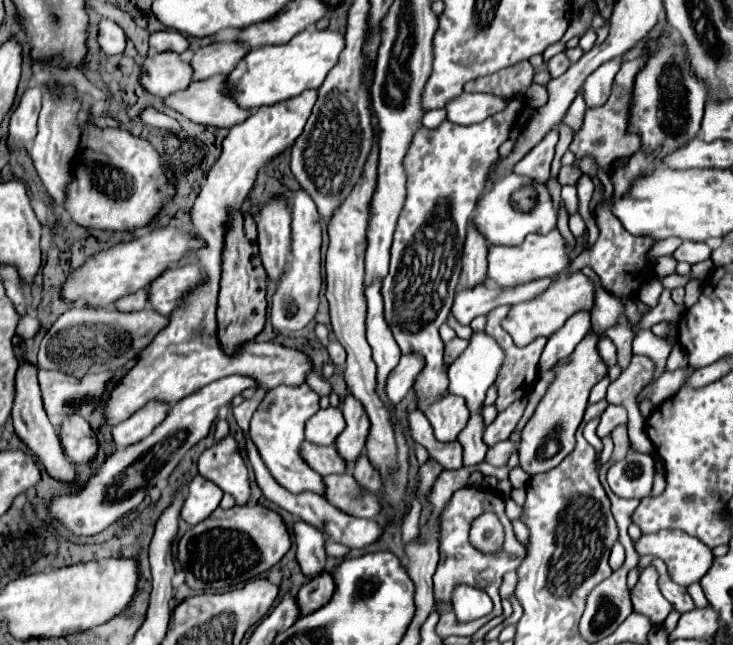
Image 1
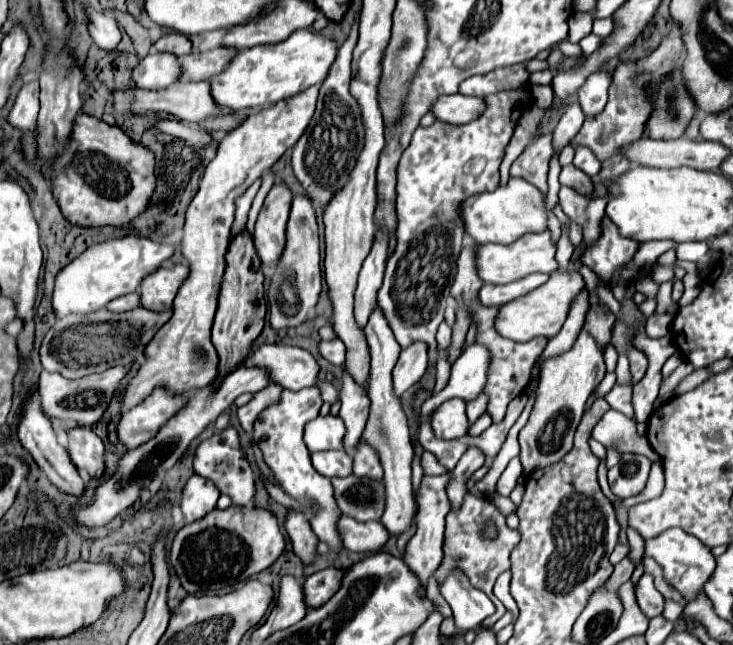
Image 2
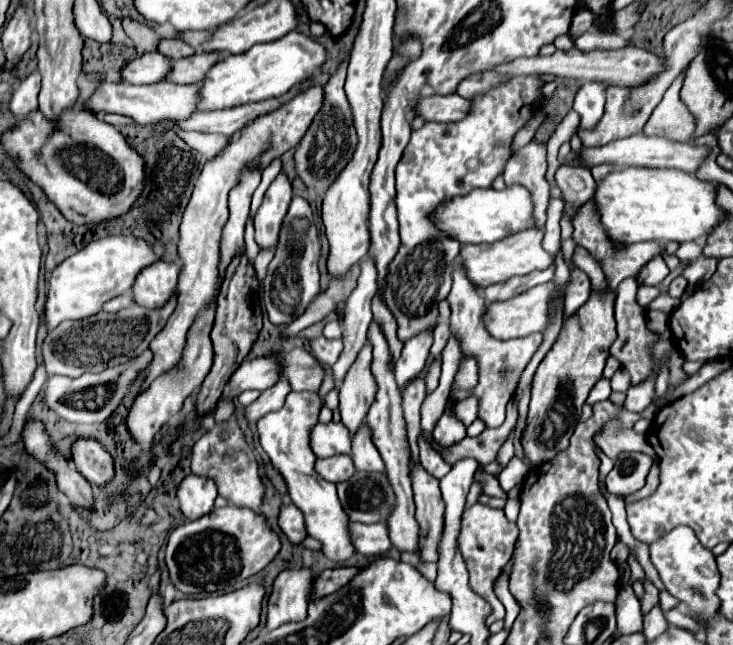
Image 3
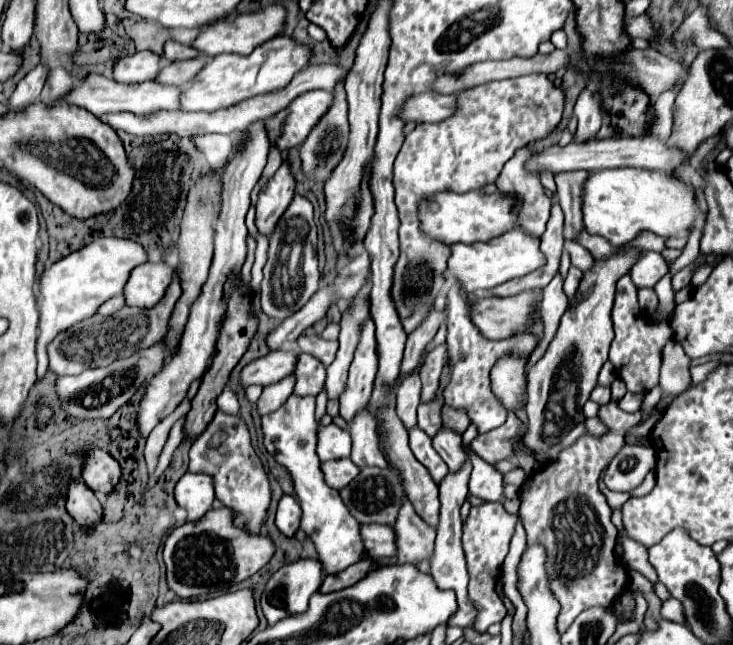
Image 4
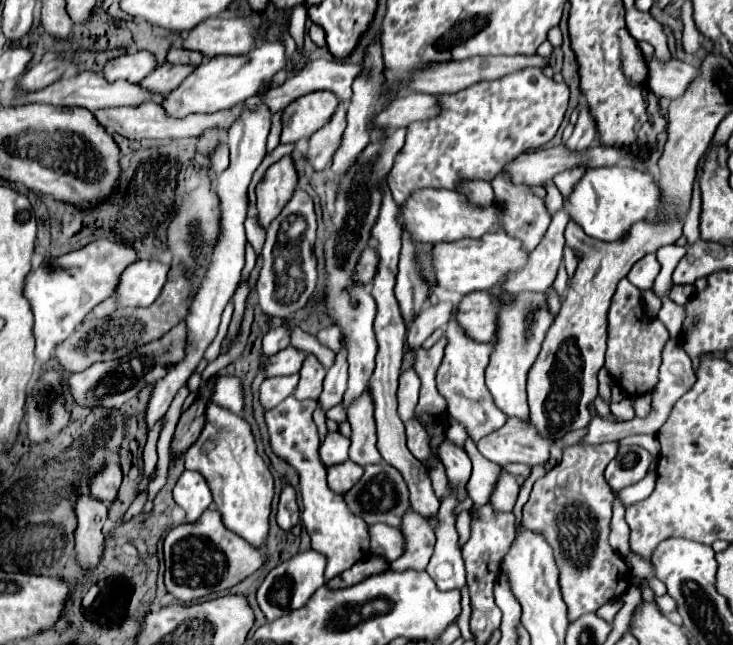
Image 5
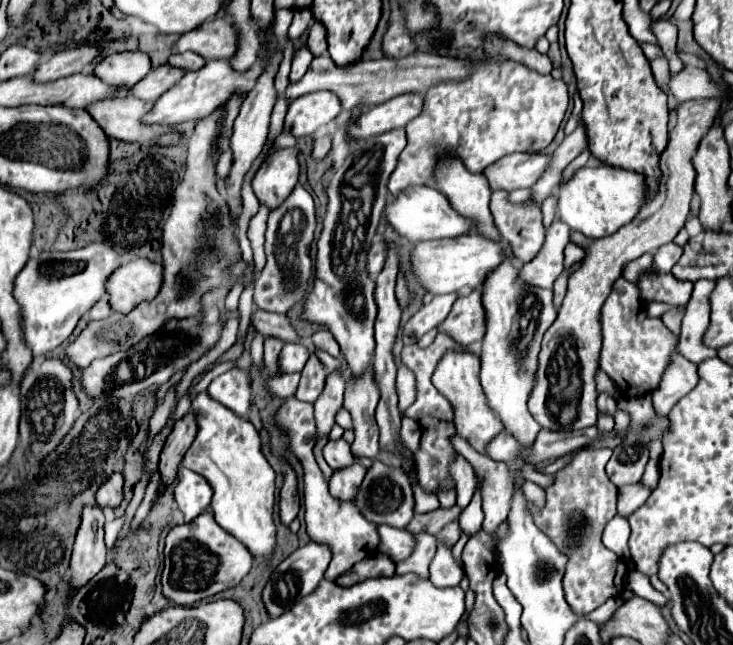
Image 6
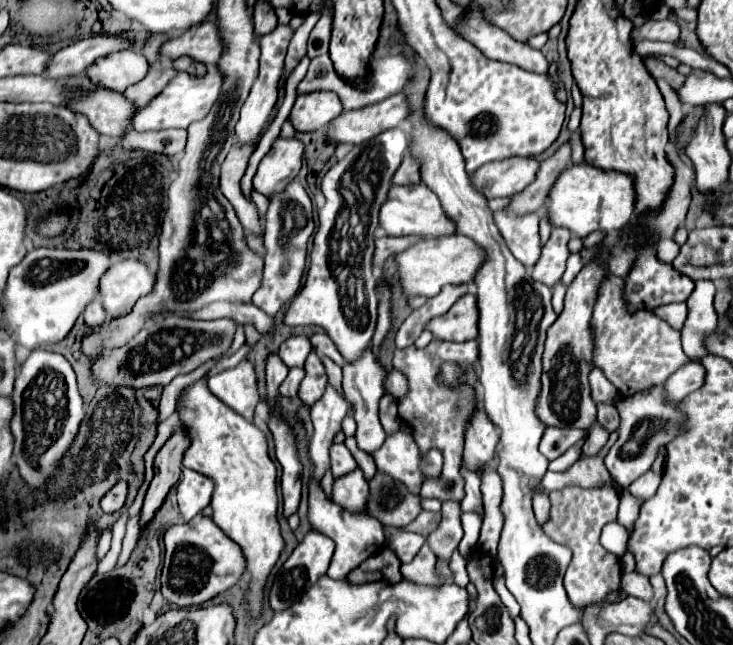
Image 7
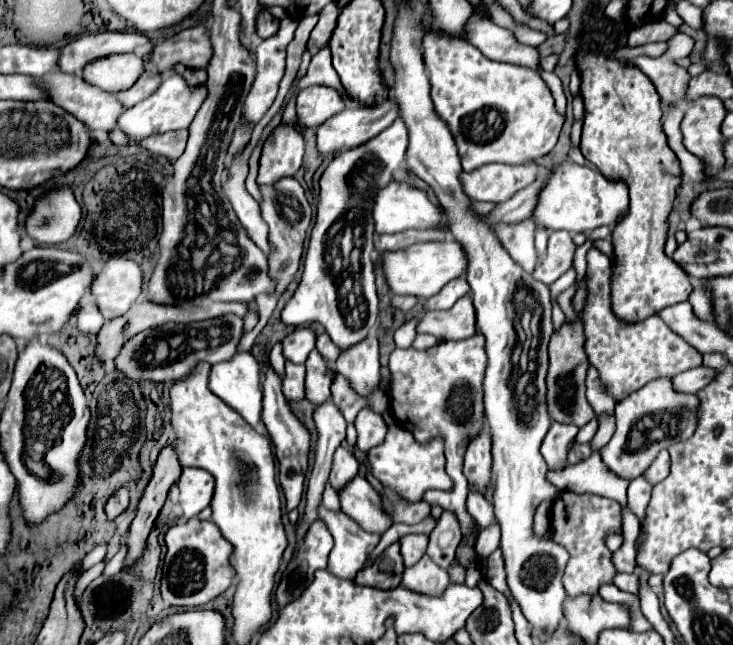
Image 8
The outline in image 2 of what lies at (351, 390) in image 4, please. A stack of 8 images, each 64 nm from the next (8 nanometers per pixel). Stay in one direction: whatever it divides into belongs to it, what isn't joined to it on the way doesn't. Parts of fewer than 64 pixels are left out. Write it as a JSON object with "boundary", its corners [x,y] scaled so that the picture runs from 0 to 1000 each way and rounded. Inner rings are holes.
{"boundary":[[[469,580],[467,586],[467,605],[464,605],[464,648],[472,657],[472,676],[469,676],[469,695],[475,704],[483,701],[486,688],[494,679],[497,657],[502,651],[502,605],[497,595],[488,595],[477,580]]]}

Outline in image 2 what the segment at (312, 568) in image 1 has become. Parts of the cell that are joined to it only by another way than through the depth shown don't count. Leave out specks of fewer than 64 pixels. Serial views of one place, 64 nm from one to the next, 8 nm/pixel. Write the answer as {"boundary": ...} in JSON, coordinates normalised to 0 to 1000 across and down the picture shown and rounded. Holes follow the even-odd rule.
{"boundary":[[[393,791],[390,797],[390,809],[387,819],[398,837],[398,850],[401,856],[412,865],[415,874],[423,874],[431,865],[431,828],[426,825],[426,819],[420,819],[420,803],[409,794],[409,791]]]}

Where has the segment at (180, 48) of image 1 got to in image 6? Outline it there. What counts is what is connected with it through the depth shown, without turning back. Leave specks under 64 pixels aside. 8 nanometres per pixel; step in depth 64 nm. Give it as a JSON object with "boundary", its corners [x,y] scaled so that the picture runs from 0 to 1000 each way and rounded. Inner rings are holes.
{"boundary":[[[251,81],[251,84],[235,84],[232,87],[232,102],[248,105],[248,109],[273,109],[278,102],[278,90],[267,87],[265,81]]]}

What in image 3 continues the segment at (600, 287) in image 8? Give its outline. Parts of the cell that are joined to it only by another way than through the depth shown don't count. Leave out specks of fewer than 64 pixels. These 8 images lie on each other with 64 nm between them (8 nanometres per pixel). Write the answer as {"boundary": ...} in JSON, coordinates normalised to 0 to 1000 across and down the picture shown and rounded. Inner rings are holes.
{"boundary":[[[851,431],[843,440],[843,453],[840,453],[840,502],[843,502],[843,524],[838,527],[838,533],[832,536],[832,549],[849,564],[849,571],[857,574],[859,580],[859,595],[868,598],[873,595],[879,586],[884,586],[889,580],[892,561],[889,561],[889,546],[887,536],[903,526],[911,524],[914,515],[910,513],[905,518],[891,518],[881,509],[881,481],[870,474],[868,468],[868,447],[870,437],[868,431]]]}

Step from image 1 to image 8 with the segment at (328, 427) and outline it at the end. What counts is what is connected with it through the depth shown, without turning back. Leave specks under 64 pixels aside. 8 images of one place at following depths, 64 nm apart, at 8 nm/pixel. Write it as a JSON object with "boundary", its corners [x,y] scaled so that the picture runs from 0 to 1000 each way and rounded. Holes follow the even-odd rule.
{"boundary":[[[467,691],[458,698],[456,704],[456,719],[453,719],[453,732],[450,732],[450,753],[464,763],[472,757],[472,750],[488,735],[488,716],[486,710],[469,698]]]}

